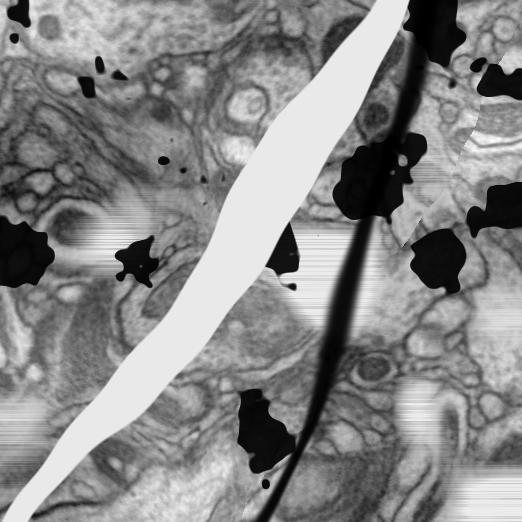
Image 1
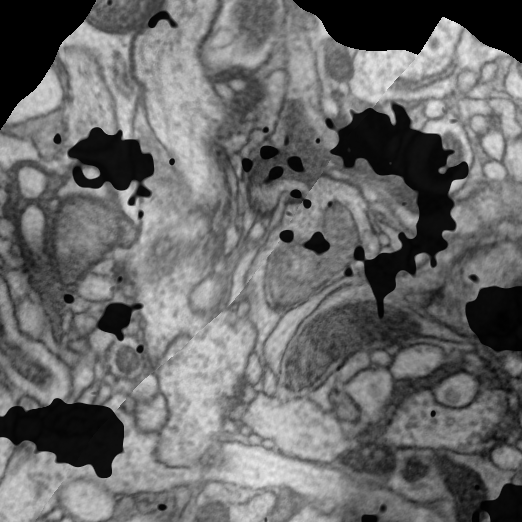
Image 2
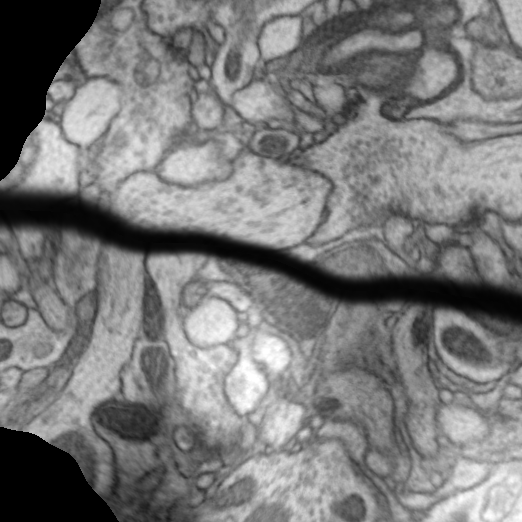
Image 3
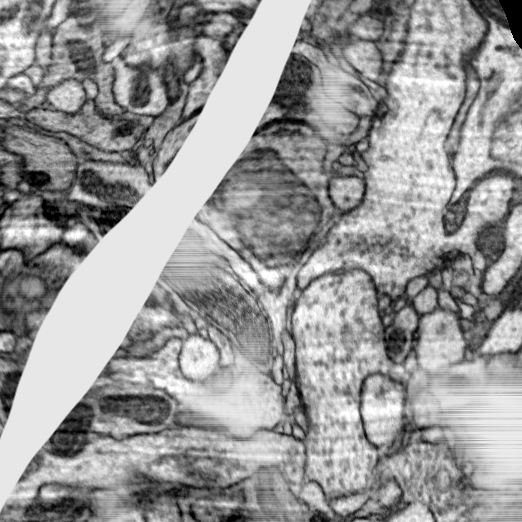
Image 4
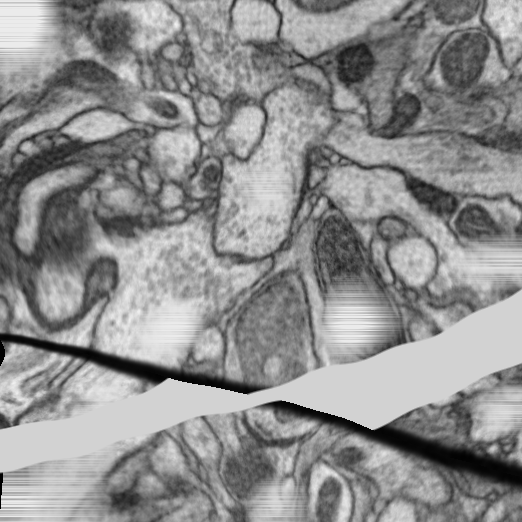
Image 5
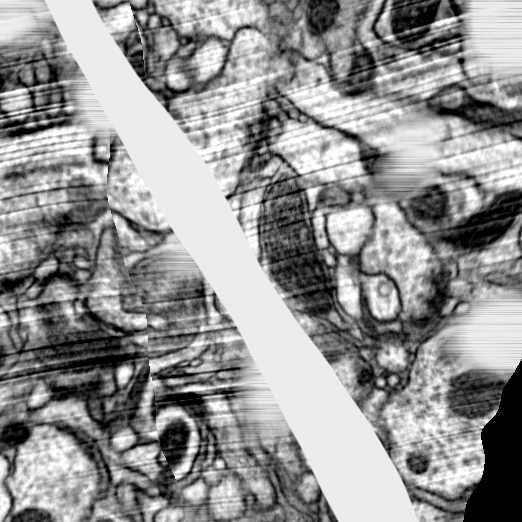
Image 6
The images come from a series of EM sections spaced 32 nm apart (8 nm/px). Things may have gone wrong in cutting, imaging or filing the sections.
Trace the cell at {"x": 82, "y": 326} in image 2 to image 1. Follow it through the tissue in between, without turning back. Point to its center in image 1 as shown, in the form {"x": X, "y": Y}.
{"x": 378, "y": 422}

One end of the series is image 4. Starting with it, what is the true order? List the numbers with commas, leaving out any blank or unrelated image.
4, 5, 3, 6, 1, 2

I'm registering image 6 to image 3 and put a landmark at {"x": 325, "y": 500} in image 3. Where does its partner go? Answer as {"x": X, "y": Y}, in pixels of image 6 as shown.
{"x": 427, "y": 438}

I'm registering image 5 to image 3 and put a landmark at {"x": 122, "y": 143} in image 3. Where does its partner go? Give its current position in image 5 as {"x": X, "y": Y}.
{"x": 259, "y": 65}

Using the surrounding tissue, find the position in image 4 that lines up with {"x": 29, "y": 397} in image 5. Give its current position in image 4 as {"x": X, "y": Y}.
{"x": 491, "y": 60}

